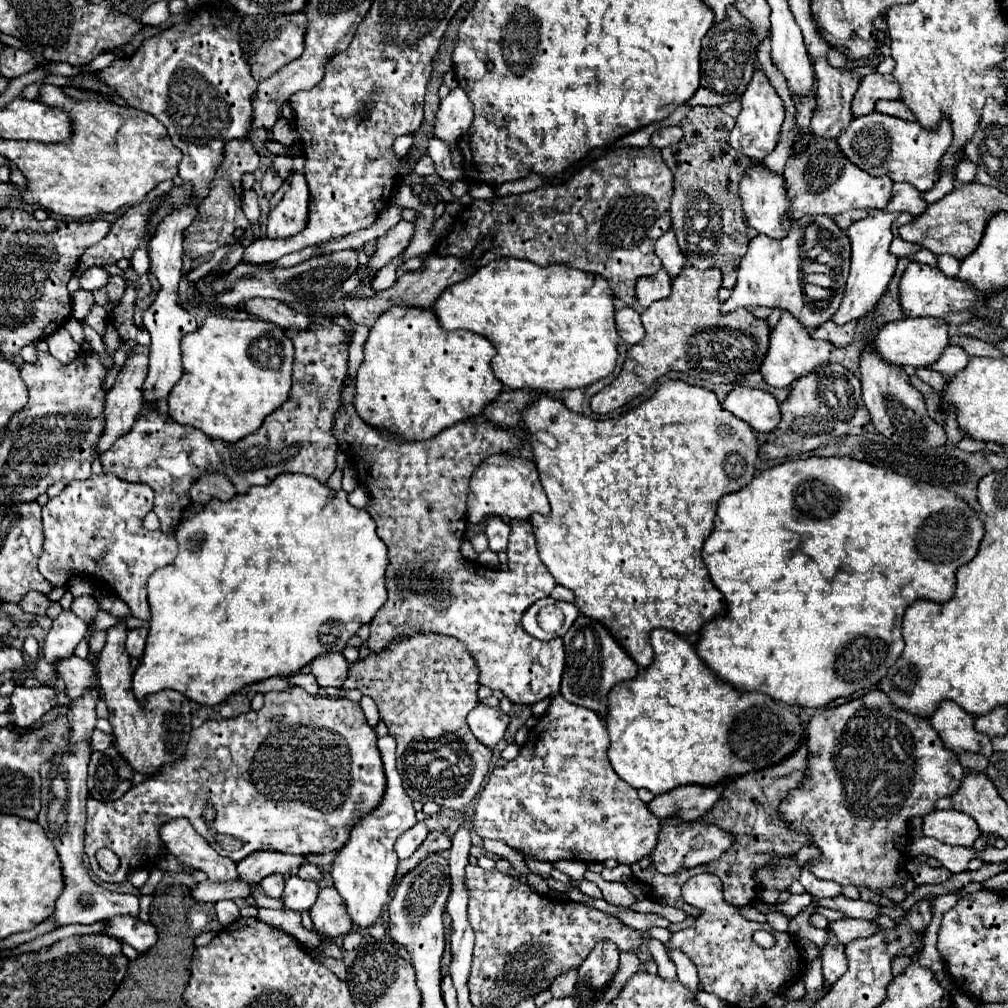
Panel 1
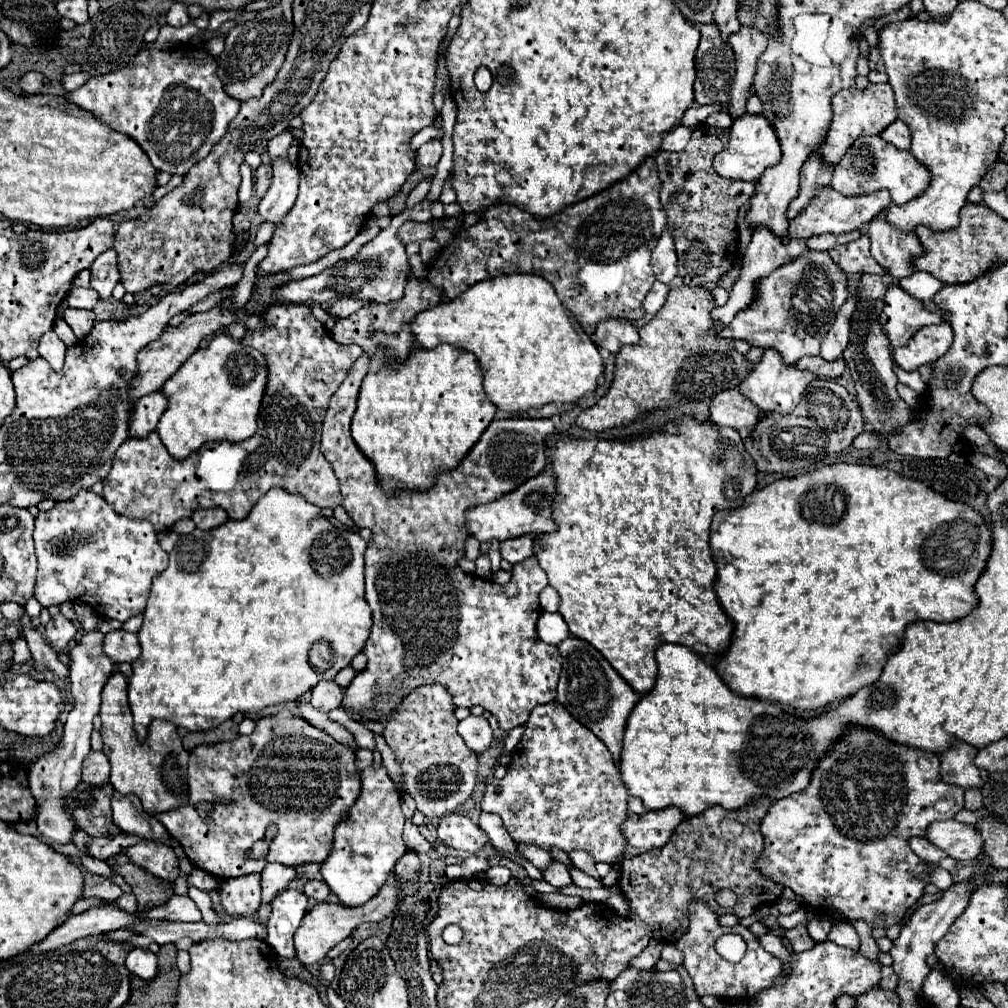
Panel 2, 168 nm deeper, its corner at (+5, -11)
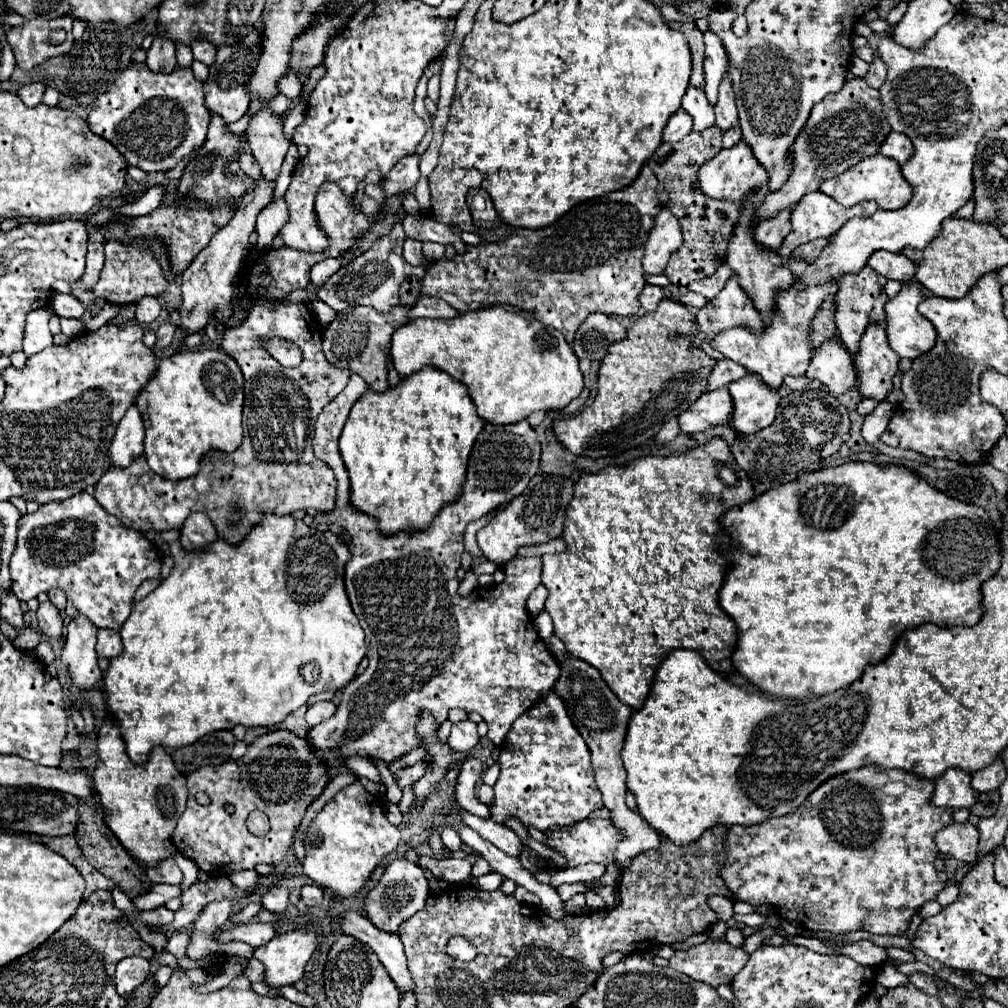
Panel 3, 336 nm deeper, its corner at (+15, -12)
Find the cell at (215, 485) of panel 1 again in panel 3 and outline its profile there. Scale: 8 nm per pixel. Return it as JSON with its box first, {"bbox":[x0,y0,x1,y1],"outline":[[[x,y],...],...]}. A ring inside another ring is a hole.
{"bbox":[179,512,217,550],"outline":[[[197,512],[185,520],[185,524],[181,528],[181,540],[179,542],[183,544],[183,548],[193,550],[193,548],[201,548],[201,546],[213,542],[215,538],[217,538],[217,530],[211,524],[209,516],[203,512]]]}

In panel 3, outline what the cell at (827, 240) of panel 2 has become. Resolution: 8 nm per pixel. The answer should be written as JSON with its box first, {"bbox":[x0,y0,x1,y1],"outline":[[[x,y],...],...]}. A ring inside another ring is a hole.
{"bbox":[793,238,829,260],"outline":[[[817,238],[817,240],[809,242],[809,244],[801,244],[801,248],[797,248],[797,252],[793,252],[793,256],[795,256],[795,258],[815,260],[815,258],[823,252],[825,244],[829,244],[829,240],[827,240],[827,238]]]}

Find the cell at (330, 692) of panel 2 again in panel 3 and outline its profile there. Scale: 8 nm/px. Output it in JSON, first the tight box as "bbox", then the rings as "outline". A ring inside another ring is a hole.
{"bbox":[305,700,335,726],"outline":[[[327,700],[327,702],[317,702],[317,704],[313,704],[313,706],[307,708],[305,720],[307,720],[307,724],[317,726],[317,724],[321,724],[323,720],[331,718],[333,712],[335,712],[335,702],[331,702],[331,700]]]}

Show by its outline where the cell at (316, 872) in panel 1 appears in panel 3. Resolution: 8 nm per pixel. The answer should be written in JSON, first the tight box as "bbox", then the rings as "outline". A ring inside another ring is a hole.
{"bbox":[301,886,323,906],"outline":[[[303,886],[301,888],[301,900],[307,906],[319,906],[323,902],[323,888],[319,888],[319,886]]]}

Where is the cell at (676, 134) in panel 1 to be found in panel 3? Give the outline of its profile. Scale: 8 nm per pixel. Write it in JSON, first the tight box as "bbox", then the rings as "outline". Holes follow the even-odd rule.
{"bbox":[663,110,693,142],"outline":[[[677,110],[677,114],[671,116],[671,120],[667,122],[665,130],[663,130],[663,142],[675,142],[675,140],[681,140],[683,136],[687,136],[693,128],[693,122],[691,118],[687,116],[687,112]]]}

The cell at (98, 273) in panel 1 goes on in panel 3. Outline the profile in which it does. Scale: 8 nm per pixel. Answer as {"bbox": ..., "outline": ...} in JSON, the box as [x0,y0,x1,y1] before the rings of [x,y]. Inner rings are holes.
{"bbox":[53,294,85,318],"outline":[[[53,294],[53,310],[63,318],[81,318],[85,304],[79,302],[73,294]]]}

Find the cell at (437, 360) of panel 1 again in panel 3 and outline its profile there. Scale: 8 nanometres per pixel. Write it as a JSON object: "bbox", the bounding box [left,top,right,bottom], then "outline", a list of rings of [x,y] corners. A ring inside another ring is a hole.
{"bbox":[339,366,485,532],"outline":[[[431,366],[401,378],[397,386],[387,388],[385,392],[373,392],[373,388],[367,388],[353,404],[339,438],[339,450],[351,480],[353,506],[369,516],[375,516],[381,532],[429,526],[441,510],[441,504],[459,496],[461,484],[465,482],[467,458],[483,424],[485,420],[477,416],[477,408],[467,394],[465,384]]]}

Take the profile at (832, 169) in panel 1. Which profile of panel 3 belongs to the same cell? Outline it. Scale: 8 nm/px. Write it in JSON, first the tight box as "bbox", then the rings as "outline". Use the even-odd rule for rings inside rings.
{"bbox":[779,192,877,258],"outline":[[[811,192],[811,194],[807,194],[807,196],[803,196],[801,198],[801,202],[795,206],[795,210],[793,210],[793,214],[791,214],[791,232],[785,236],[785,240],[783,240],[783,244],[781,244],[781,248],[779,248],[779,256],[781,258],[789,258],[791,256],[791,252],[799,246],[799,244],[805,244],[805,242],[811,242],[811,240],[815,240],[815,238],[829,238],[829,236],[833,236],[833,232],[839,232],[839,228],[847,222],[847,220],[851,220],[851,218],[855,218],[855,216],[873,216],[875,212],[877,212],[877,202],[873,202],[873,200],[865,200],[865,202],[861,202],[861,204],[855,204],[855,206],[851,206],[851,208],[845,208],[845,206],[841,206],[839,202],[835,202],[831,196],[825,196],[823,192]]]}

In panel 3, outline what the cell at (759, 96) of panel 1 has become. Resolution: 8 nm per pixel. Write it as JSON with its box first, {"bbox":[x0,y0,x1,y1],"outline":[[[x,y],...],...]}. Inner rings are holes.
{"bbox":[699,138,769,204],"outline":[[[741,138],[733,148],[721,150],[717,156],[713,156],[711,160],[707,160],[705,164],[701,164],[699,168],[699,182],[701,182],[701,190],[711,196],[711,198],[723,198],[723,200],[731,200],[735,204],[739,204],[747,192],[755,190],[761,184],[767,184],[769,174],[765,172],[765,168],[761,164],[757,164],[757,158],[753,156],[749,144],[745,144],[745,140]]]}

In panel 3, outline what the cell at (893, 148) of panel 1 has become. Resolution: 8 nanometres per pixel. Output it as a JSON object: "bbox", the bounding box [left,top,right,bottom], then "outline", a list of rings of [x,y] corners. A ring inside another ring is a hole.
{"bbox":[819,154,913,210],"outline":[[[881,154],[867,156],[865,160],[861,160],[853,168],[847,168],[843,172],[843,176],[835,176],[835,178],[821,182],[819,190],[823,194],[835,198],[845,208],[849,208],[861,200],[875,200],[881,210],[897,210],[897,208],[903,208],[913,196],[909,182],[901,174],[901,166],[895,160],[889,160],[887,156],[881,156]]]}

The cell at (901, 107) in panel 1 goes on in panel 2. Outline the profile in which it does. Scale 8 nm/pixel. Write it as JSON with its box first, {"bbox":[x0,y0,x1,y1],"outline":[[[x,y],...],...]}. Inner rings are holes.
{"bbox":[881,121,911,151],"outline":[[[895,121],[891,123],[891,127],[887,127],[887,131],[883,131],[881,135],[887,143],[903,149],[903,151],[909,151],[909,145],[911,145],[911,131],[909,127],[903,123],[903,121]]]}

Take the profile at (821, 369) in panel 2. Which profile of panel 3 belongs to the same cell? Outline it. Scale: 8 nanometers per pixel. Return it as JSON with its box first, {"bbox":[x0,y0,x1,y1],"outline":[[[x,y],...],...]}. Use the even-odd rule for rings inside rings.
{"bbox":[783,376,823,390],"outline":[[[787,376],[783,384],[789,390],[823,390],[817,380],[809,380],[807,376]]]}

